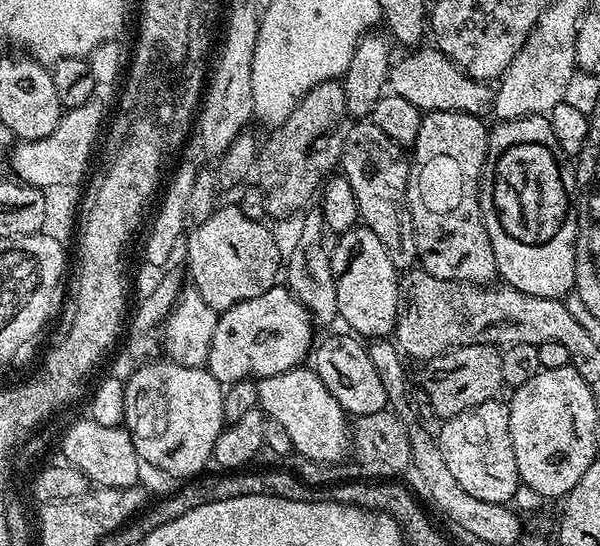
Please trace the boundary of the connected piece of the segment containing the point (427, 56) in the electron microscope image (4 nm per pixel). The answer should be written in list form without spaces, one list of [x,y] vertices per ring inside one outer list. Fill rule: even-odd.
[[[425,46],[413,50],[408,57],[391,66],[388,74],[389,90],[397,97],[407,99],[423,112],[432,110],[458,111],[479,114],[491,104],[493,90],[485,82],[477,82],[473,77],[455,67],[437,47]]]

